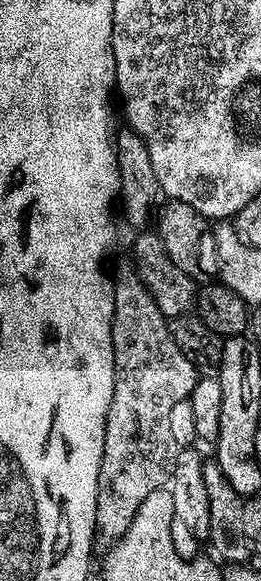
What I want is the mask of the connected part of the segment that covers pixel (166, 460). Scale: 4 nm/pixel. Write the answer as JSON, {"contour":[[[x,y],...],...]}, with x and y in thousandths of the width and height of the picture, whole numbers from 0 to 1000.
{"contour":[[[498,449],[471,451],[433,465],[441,487],[441,515],[433,516],[433,627],[441,628],[441,659],[433,661],[433,688],[410,711],[402,737],[402,764],[379,807],[379,845],[372,847],[372,888],[364,890],[364,940],[421,943],[437,940],[479,916],[494,916],[494,902],[510,902],[510,888],[525,888],[525,874],[571,854],[571,847],[602,847],[644,835],[648,818],[674,793],[674,769],[648,744],[648,709],[663,709],[663,695],[693,695],[728,687],[755,639],[739,627],[678,599],[655,577],[648,551],[602,530],[602,516],[556,496],[533,466]]]}

